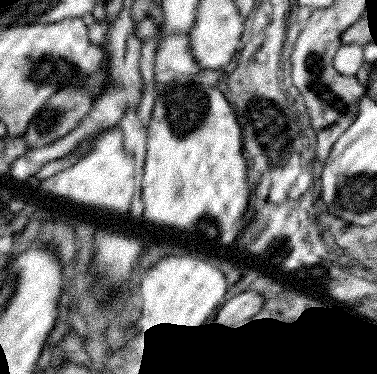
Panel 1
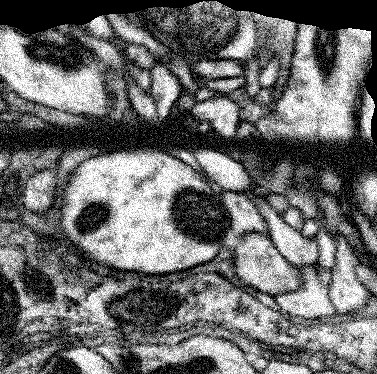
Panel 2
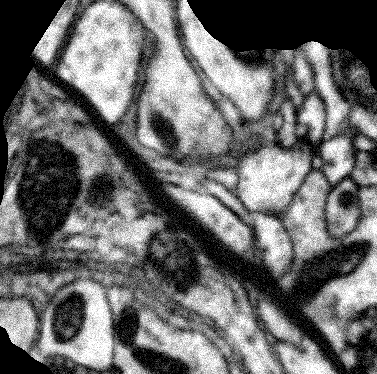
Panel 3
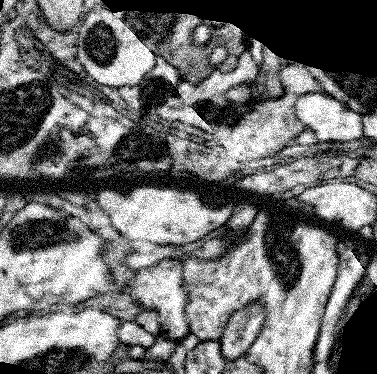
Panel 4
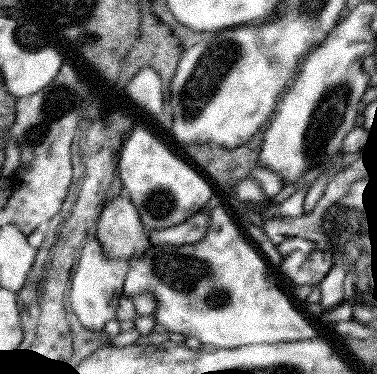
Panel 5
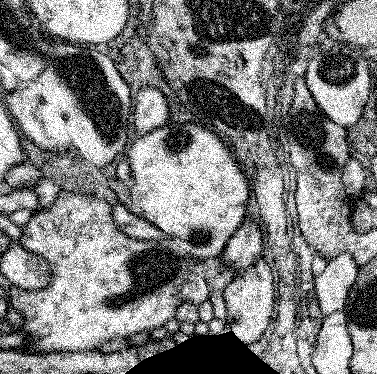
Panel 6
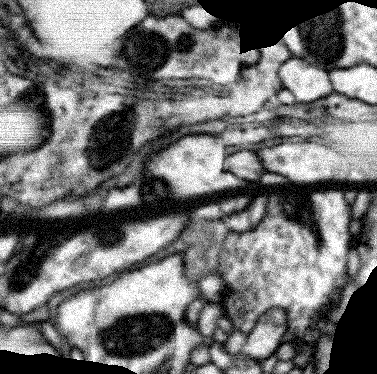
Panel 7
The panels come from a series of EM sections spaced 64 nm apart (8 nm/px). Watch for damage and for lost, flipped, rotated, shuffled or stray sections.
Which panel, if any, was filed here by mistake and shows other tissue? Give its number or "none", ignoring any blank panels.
none

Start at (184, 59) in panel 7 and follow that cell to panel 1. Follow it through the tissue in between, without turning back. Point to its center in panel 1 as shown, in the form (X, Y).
(332, 97)

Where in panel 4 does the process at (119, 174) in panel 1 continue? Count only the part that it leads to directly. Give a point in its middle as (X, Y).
(158, 287)

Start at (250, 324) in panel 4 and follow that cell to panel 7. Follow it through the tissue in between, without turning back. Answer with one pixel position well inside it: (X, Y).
(265, 340)

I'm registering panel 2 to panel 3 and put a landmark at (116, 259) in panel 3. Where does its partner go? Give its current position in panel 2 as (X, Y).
(85, 328)

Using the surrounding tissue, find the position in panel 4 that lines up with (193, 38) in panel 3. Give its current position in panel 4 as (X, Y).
(18, 326)

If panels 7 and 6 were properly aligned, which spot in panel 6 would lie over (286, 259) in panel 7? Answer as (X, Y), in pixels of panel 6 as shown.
(95, 271)

